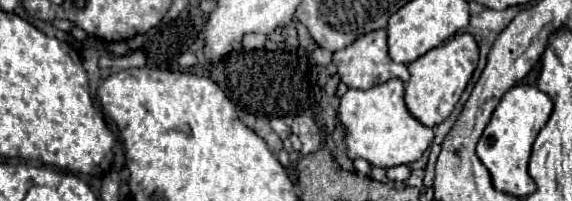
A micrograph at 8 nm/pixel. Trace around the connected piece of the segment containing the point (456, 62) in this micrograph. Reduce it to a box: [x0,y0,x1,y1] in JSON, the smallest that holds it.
[404,32,478,128]

